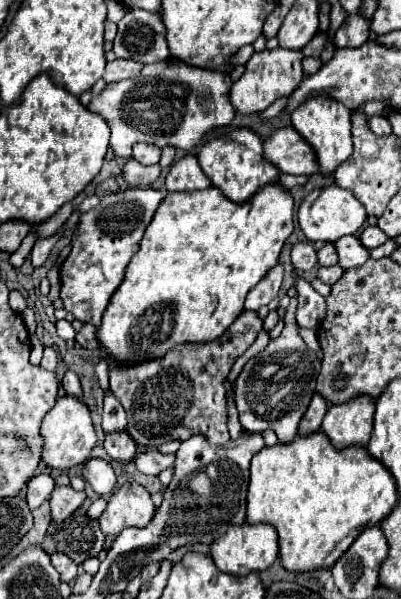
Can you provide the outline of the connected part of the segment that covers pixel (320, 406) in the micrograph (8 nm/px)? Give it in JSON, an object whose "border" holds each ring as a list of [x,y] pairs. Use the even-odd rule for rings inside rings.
{"border":[[[319,393],[313,395],[311,399],[311,405],[309,409],[305,411],[303,419],[301,419],[301,425],[299,425],[299,435],[311,435],[311,433],[317,433],[321,429],[321,421],[327,413],[327,403],[323,401],[323,397]]]}

